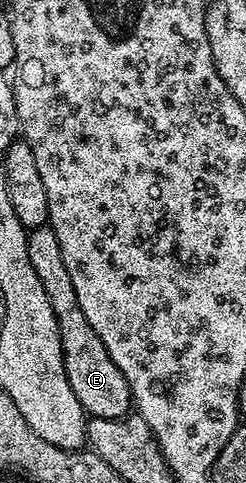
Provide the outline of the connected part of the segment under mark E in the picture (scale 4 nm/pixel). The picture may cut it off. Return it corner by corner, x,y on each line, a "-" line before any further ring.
49,228
29,229
28,258
32,262
32,270
44,285
44,294
48,294
48,302
52,302
52,314
56,314
56,322
60,330
64,370
68,374
68,382
72,386
72,394
80,398
80,406
90,418
120,418
127,415
132,408
130,387
120,374
120,366
112,362
104,342
88,326
88,318
84,318
84,310
80,310
80,302
76,298
76,290
72,286
72,278
68,278
68,270
62,264
62,255
56,234

